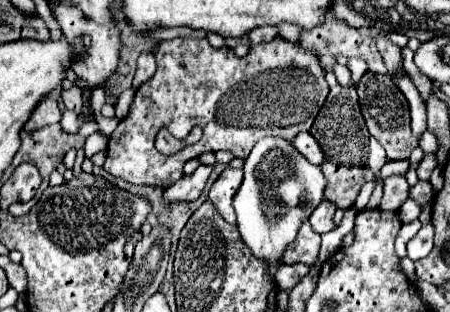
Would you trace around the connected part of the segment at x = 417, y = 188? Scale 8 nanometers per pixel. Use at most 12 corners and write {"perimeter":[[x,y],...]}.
{"perimeter":[[430,181],[410,187],[410,197],[420,205],[430,203],[434,187]]}

